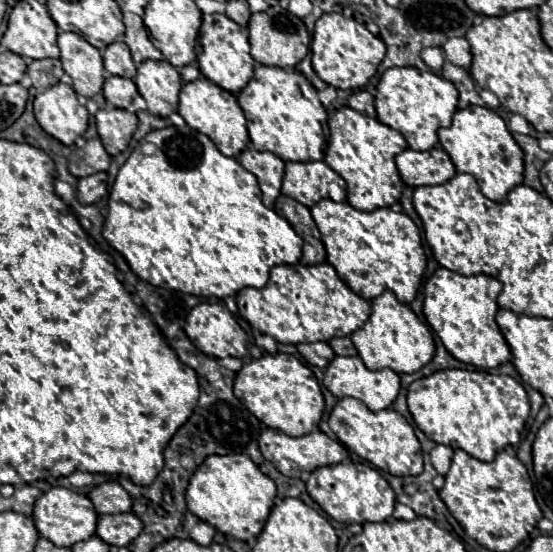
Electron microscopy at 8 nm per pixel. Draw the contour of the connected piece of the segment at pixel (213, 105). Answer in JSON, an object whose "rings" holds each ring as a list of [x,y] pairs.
{"rings":[[[198,77],[196,81],[182,85],[178,113],[184,117],[184,121],[194,131],[208,135],[226,157],[238,157],[250,143],[248,129],[246,129],[246,117],[236,101],[236,97],[204,77]]]}

